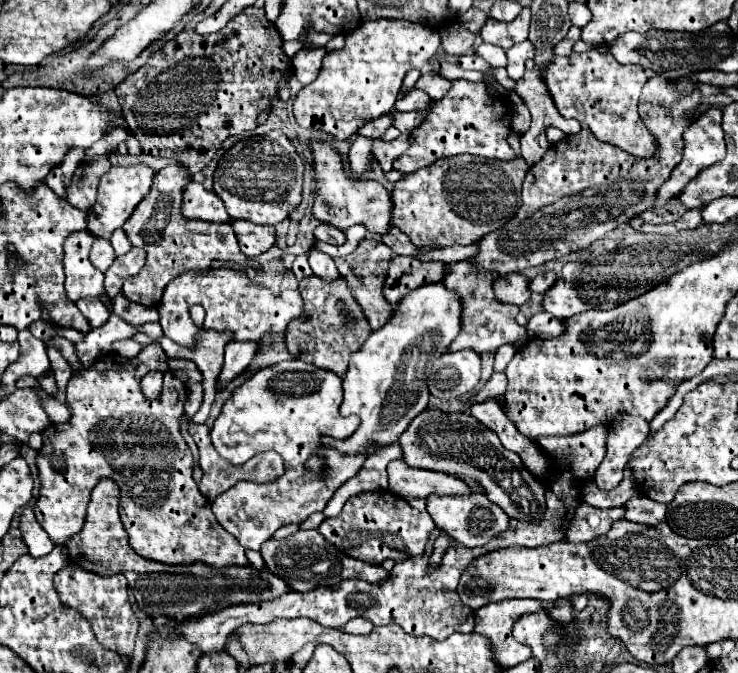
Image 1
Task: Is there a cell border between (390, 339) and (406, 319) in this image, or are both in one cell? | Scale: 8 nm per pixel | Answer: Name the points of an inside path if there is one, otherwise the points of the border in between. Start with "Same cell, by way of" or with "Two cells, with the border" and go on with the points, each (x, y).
Same cell, by way of (403, 334)

